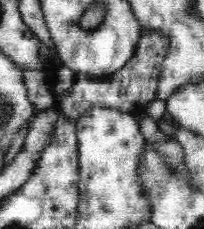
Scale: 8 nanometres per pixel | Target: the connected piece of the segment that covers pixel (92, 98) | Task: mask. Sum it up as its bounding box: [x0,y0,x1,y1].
[55,29,170,123]

